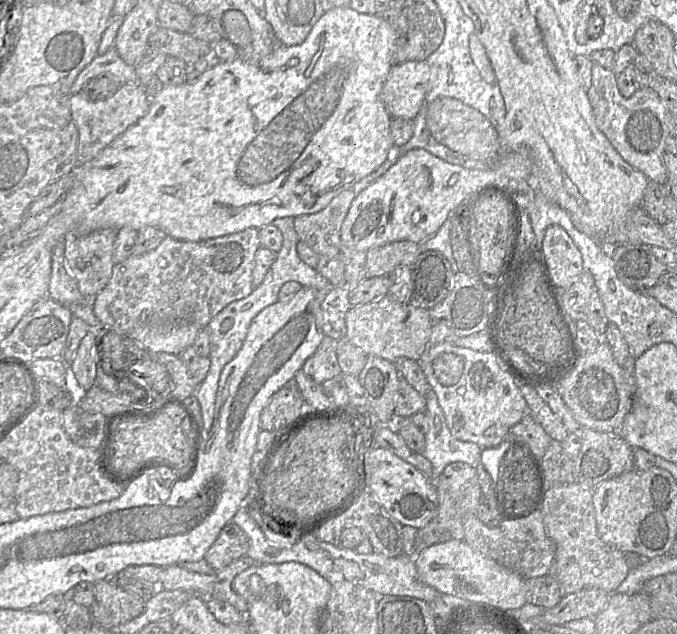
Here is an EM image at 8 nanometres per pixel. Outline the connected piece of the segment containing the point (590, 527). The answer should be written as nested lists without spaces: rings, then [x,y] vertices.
[[[580,483],[551,486],[540,510],[545,531],[556,544],[548,575],[559,584],[561,596],[585,588],[599,588],[610,594],[616,592],[630,568],[625,553],[606,544],[598,536],[593,490]]]

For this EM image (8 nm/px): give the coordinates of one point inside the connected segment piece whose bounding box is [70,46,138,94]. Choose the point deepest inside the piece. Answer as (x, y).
(110, 64)

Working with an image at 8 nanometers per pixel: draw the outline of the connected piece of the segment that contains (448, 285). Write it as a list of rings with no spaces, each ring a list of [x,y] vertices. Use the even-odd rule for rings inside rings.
[[[435,250],[421,252],[410,268],[412,293],[409,304],[426,310],[445,299],[453,288],[454,274],[458,271]]]

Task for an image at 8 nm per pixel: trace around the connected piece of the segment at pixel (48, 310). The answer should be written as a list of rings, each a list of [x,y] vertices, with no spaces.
[[[46,297],[34,304],[3,340],[1,354],[6,359],[28,363],[36,359],[60,359],[72,319],[73,315],[68,307]]]

